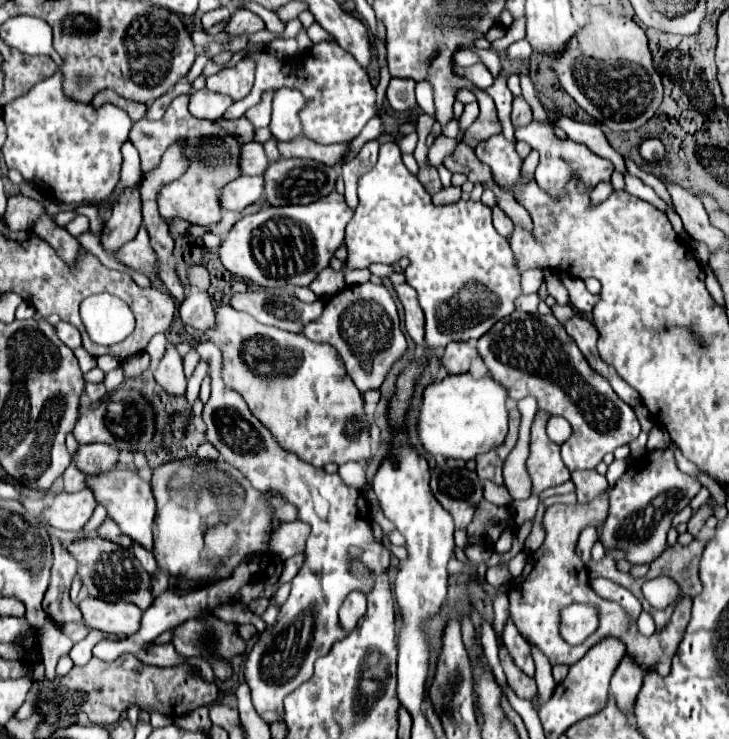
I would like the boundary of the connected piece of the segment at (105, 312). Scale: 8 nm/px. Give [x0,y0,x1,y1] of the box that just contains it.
[80,294,134,346]

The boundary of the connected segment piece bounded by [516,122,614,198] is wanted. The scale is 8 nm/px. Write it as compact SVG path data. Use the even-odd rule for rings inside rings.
M534 122L534 124L528 124L524 128L516 128L516 140L524 140L528 142L534 150L538 150L540 154L540 164L536 168L536 182L538 186L548 192L550 196L554 198L564 198L564 192L566 192L566 184L568 180L576 178L576 186L578 186L578 192L580 194L588 194L594 190L594 186L598 182L610 182L610 176L614 172L614 164L606 158L600 158L596 156L586 144L580 144L580 142L574 142L574 140L560 140L556 138L554 130L550 124L540 124L540 122Z

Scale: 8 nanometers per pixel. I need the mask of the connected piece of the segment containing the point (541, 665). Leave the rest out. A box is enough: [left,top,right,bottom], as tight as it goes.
[530,644,556,704]

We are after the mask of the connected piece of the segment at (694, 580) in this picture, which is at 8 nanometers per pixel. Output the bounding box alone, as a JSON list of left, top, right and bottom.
[664,540,708,596]

